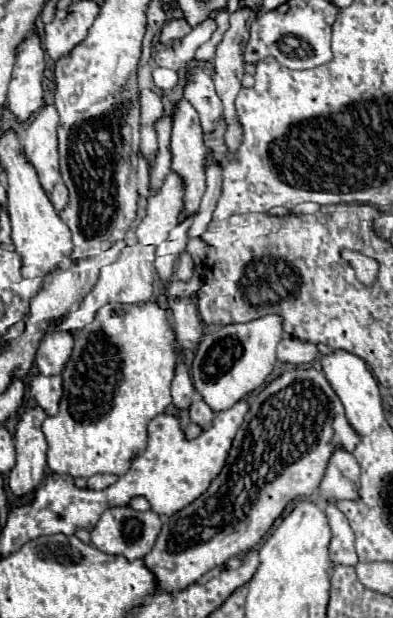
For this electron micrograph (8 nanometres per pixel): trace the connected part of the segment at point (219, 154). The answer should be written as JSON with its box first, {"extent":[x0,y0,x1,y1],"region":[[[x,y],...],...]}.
{"extent":[206,120,226,162],"region":[[[220,120],[220,124],[218,124],[218,130],[216,130],[214,134],[206,136],[206,146],[208,146],[208,148],[212,148],[212,150],[216,152],[216,156],[214,156],[214,162],[220,162],[220,160],[226,156],[226,146],[224,146],[224,140],[222,140],[222,134],[224,134],[224,130],[226,130],[226,122],[224,122],[224,120]]]}

